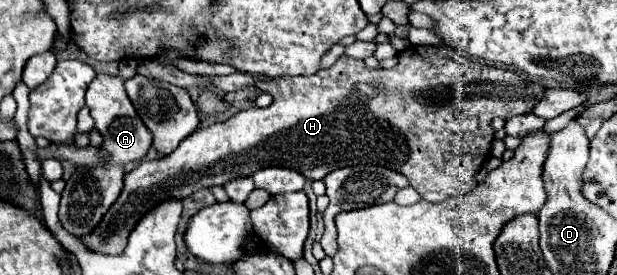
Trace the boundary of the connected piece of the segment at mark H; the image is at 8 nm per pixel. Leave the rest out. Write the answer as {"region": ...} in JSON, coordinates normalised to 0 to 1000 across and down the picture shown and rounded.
{"region":[[[665,164],[661,178],[655,178],[652,193],[645,193],[645,236],[635,244],[635,251],[596,251],[590,236],[590,222],[577,222],[577,215],[567,215],[561,200],[554,200],[535,251],[525,251],[525,258],[515,258],[512,273],[502,273],[502,280],[447,280],[447,287],[438,287],[438,295],[423,295],[420,287],[410,287],[402,273],[389,273],[389,265],[379,265],[373,273],[337,280],[337,273],[305,273],[285,244],[272,244],[272,236],[259,236],[253,215],[243,215],[237,222],[233,236],[224,244],[224,265],[240,280],[240,287],[256,287],[256,295],[269,295],[269,302],[279,302],[279,309],[288,309],[295,324],[305,324],[311,309],[318,316],[331,316],[332,305],[337,313],[348,313],[363,335],[376,335],[394,324],[397,313],[412,313],[418,327],[428,338],[438,338],[444,353],[441,382],[431,389],[431,396],[405,396],[405,404],[389,404],[382,425],[373,425],[370,440],[360,440],[360,447],[347,447],[334,469],[321,469],[314,476],[311,491],[305,491],[305,505],[298,505],[285,549],[279,549],[276,564],[269,571],[259,571],[253,585],[230,585],[220,615],[214,615],[211,629],[204,629],[204,651],[201,651],[201,687],[194,702],[194,716],[182,738],[182,753],[175,760],[175,775],[165,789],[165,804],[152,825],[149,847],[143,855],[133,855],[130,876],[139,891],[139,905],[152,913],[152,920],[165,920],[165,927],[194,927],[207,884],[207,855],[211,840],[220,825],[220,811],[227,804],[227,789],[233,789],[243,760],[250,760],[253,745],[259,745],[266,724],[276,731],[276,724],[301,724],[308,716],[314,695],[324,695],[324,687],[337,687],[337,680],[350,680],[350,673],[366,673],[370,658],[376,651],[389,651],[389,644],[405,644],[412,636],[418,615],[425,607],[464,607],[464,615],[476,615],[476,622],[486,622],[493,644],[499,651],[525,651],[535,622],[541,615],[551,615],[551,607],[564,607],[564,600],[580,600],[580,593],[603,593],[603,600],[619,600],[619,607],[629,607],[635,622],[645,622],[652,629],[665,673],[684,709],[687,731],[697,731],[697,738],[713,738],[720,724],[729,724],[729,716],[739,716],[739,709],[752,709],[759,695],[765,695],[775,665],[768,658],[768,636],[771,622],[781,607],[781,593],[791,578],[794,564],[794,505],[801,498],[801,476],[794,469],[794,440],[801,425],[814,425],[814,433],[823,433],[823,425],[833,425],[833,418],[849,418],[856,411],[869,375],[872,360],[878,353],[878,316],[872,302],[862,302],[862,295],[853,295],[846,280],[820,280],[820,251],[807,251],[807,244],[791,244],[791,236],[781,236],[781,229],[768,229],[762,222],[752,193],[739,185],[736,171],[671,171]]]}

